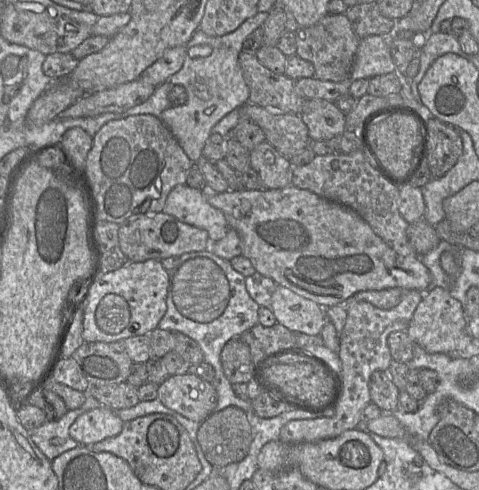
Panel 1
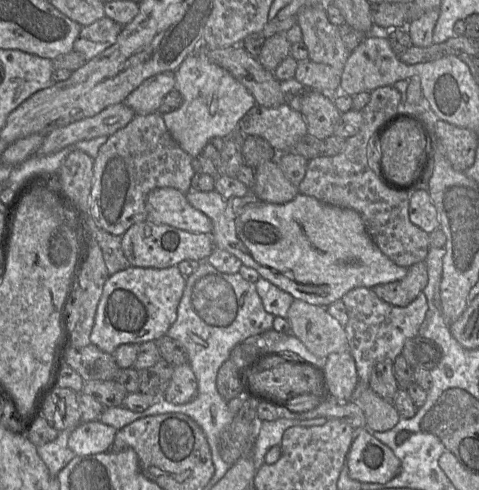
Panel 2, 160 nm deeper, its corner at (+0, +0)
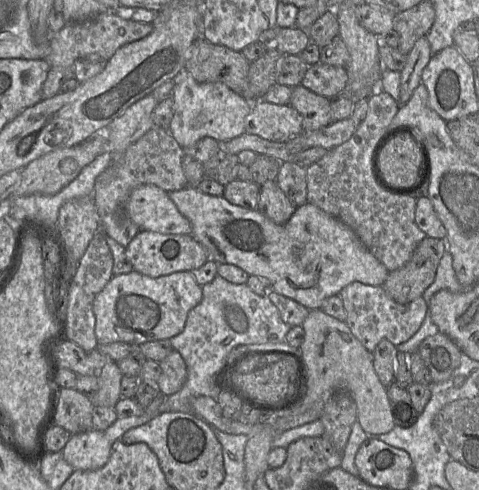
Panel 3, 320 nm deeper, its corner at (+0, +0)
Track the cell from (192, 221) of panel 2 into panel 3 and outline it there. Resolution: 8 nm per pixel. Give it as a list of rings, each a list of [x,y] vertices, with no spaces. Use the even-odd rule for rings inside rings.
[[[152,185],[132,190],[127,210],[131,220],[141,229],[161,234],[190,235],[192,226],[170,199],[168,192]]]

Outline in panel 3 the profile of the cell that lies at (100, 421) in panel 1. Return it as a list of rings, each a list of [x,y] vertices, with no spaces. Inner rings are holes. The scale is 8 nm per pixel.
[[[91,429],[71,435],[62,454],[74,470],[96,470],[107,463],[111,448],[112,443],[104,431]]]

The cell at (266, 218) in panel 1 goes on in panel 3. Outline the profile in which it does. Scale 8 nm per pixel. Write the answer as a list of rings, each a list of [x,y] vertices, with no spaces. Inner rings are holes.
[[[187,186],[169,192],[168,195],[180,213],[191,223],[191,235],[206,248],[209,259],[216,263],[235,265],[249,275],[262,278],[266,289],[293,299],[309,310],[321,309],[327,298],[339,295],[352,282],[382,286],[389,275],[384,264],[365,247],[349,226],[309,202],[297,207],[286,223],[276,224],[258,209],[233,205],[223,196],[207,195],[196,186]]]

